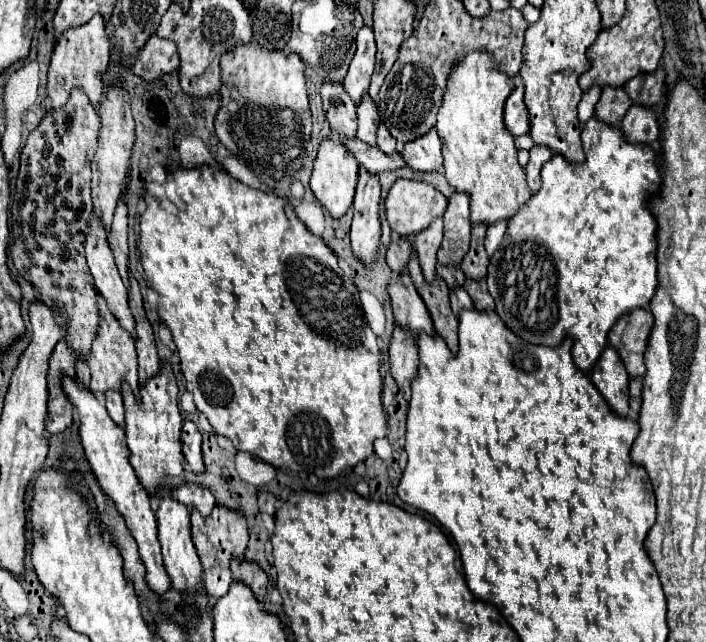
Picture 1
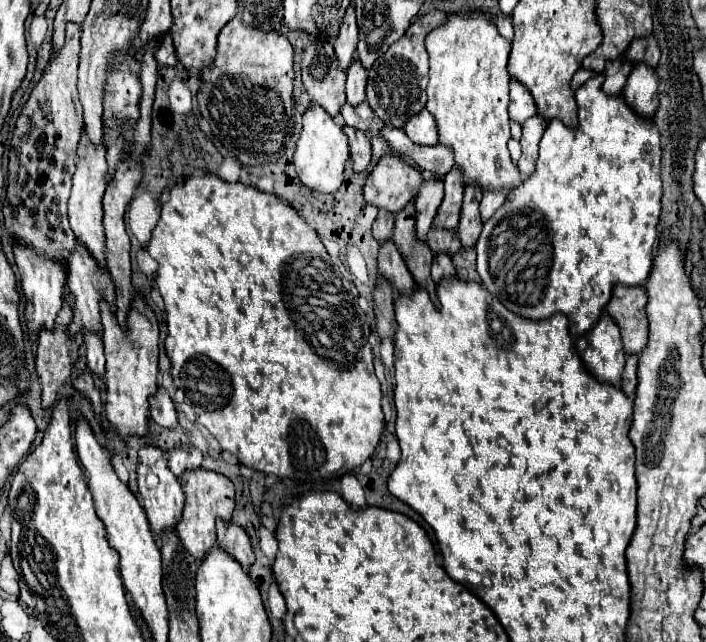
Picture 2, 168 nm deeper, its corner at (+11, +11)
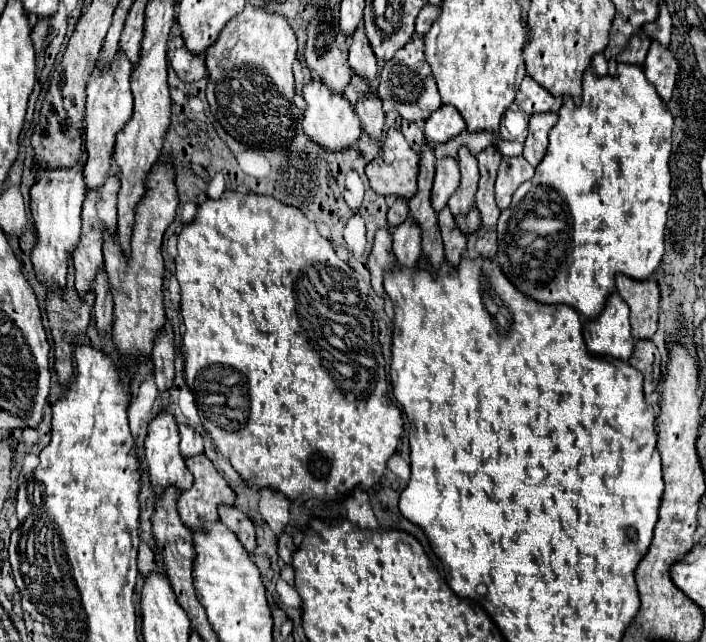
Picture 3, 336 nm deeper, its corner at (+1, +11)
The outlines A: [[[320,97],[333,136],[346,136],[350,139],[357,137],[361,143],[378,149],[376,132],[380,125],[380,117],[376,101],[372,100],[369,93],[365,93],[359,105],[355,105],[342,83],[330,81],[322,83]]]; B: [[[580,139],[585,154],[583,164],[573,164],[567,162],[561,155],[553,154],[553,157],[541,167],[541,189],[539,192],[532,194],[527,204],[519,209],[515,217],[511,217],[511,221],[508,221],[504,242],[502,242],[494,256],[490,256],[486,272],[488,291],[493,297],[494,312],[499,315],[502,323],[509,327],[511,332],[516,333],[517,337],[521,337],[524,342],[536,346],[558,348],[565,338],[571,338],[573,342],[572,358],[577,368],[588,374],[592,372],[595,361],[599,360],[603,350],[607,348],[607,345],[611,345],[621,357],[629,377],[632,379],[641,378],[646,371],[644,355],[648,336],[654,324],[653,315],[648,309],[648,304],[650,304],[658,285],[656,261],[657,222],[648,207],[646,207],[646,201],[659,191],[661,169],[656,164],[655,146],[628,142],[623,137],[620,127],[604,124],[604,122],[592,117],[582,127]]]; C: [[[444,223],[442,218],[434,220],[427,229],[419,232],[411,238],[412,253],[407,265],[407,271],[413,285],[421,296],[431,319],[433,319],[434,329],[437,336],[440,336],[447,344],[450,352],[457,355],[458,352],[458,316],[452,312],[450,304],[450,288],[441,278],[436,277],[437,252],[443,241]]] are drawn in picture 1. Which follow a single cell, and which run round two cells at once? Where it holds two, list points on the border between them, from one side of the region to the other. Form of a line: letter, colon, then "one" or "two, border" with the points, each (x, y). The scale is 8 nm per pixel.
A: two, border (357, 105), (357, 121), (356, 136)
B: two, border (647, 309), (636, 307), (626, 312), (608, 331), (608, 344)
C: two, border (412, 253), (416, 255), (418, 266), (425, 281), (428, 283), (436, 277)

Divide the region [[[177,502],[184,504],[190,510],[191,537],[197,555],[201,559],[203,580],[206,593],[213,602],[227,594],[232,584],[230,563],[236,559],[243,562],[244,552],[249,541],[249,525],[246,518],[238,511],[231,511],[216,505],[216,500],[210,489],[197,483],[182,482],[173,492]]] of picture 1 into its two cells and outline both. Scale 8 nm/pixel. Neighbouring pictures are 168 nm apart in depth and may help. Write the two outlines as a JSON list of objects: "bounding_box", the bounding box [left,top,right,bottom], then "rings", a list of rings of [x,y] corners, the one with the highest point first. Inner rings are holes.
[{"bounding_box":[173,482,216,518],"rings":[[[182,482],[173,492],[177,502],[184,504],[190,511],[199,511],[202,518],[208,518],[215,509],[216,500],[210,489],[197,483]]]},{"bounding_box":[190,505,249,602],"rings":[[[215,505],[208,518],[202,518],[199,511],[190,511],[191,537],[197,555],[201,559],[203,569],[203,580],[206,593],[213,602],[221,599],[227,594],[232,584],[230,563],[236,559],[243,562],[244,552],[249,541],[249,525],[246,518],[238,511],[231,511],[225,507]]]}]

